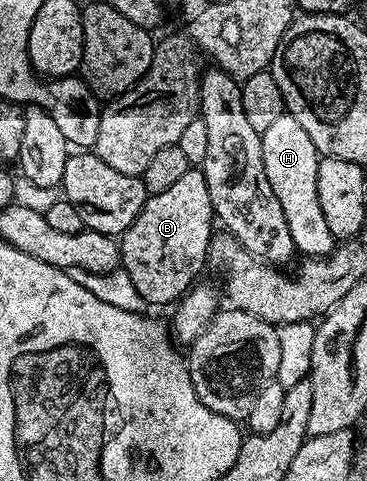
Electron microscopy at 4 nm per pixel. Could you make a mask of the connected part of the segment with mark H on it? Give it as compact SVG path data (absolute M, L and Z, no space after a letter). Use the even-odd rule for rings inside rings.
M286 112L277 116L269 128L265 128L260 142L265 174L285 212L285 221L289 224L296 251L307 258L326 258L335 249L337 239L329 232L329 224L325 224L325 216L321 213L321 200L317 200L319 150L313 140L309 140L305 128L301 128L301 124L297 124L297 120Z

